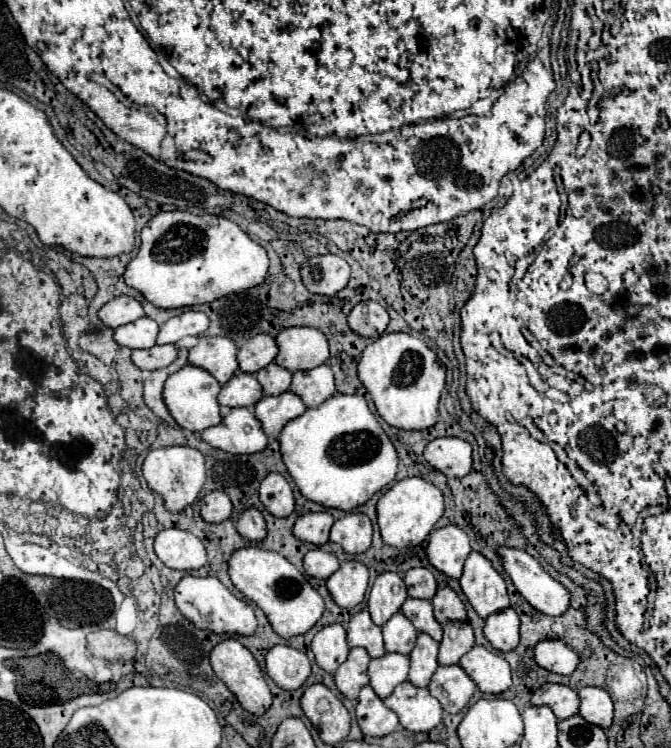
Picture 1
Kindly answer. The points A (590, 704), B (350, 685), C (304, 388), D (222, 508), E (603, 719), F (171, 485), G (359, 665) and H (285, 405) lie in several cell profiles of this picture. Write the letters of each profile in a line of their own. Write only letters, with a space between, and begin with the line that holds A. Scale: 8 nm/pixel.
A E
B G
C
D
F
H

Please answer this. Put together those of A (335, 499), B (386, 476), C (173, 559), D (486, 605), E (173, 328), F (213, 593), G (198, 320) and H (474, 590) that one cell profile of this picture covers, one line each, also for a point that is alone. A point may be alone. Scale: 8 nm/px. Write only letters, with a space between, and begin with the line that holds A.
A B
C
D H
E G
F

